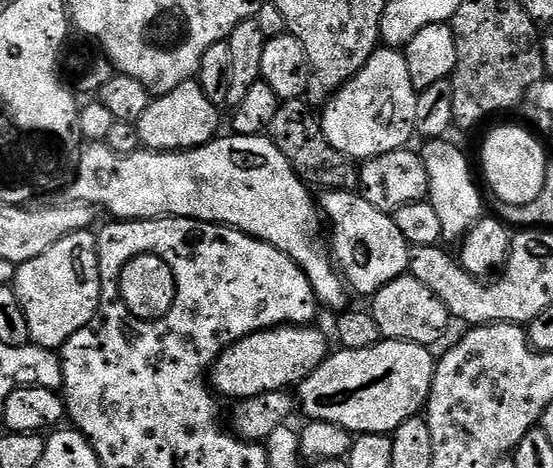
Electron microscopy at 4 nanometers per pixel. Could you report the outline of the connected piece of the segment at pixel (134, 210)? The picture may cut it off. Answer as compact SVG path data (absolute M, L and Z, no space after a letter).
M229 133L227 137L217 136L193 150L141 152L125 158L115 154L106 144L88 144L83 147L79 173L70 188L74 192L75 201L101 211L109 210L111 217L116 220L196 218L200 222L230 226L233 230L249 234L251 238L261 238L300 265L302 272L310 280L317 303L321 307L329 306L332 312L343 311L349 305L350 294L330 257L325 239L324 242L320 239L322 214L313 191L294 172L290 160L286 160L286 156L282 156L282 152L278 152L276 145L265 135L242 136Z

